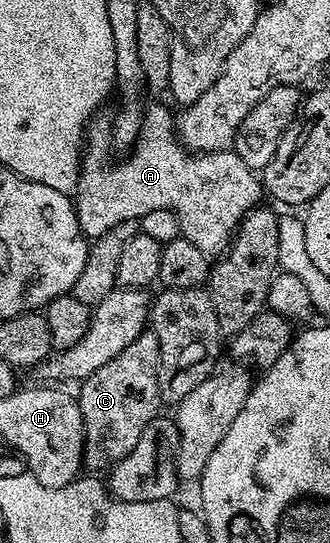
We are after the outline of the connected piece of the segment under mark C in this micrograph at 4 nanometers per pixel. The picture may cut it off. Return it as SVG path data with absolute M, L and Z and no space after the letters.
M146 329L118 357L106 361L102 369L90 373L88 379L79 384L78 402L82 409L84 422L84 467L89 472L107 472L122 457L138 445L138 437L142 437L142 429L157 418L159 407L162 407L160 390L158 389L158 365L160 350L158 337L152 330Z

